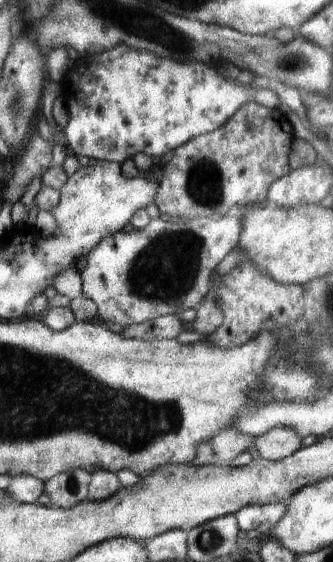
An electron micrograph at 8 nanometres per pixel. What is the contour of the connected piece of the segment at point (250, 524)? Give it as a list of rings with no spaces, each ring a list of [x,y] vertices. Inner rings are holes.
[[[284,503],[249,505],[236,512],[234,516],[242,532],[259,530],[262,535],[267,536],[285,515],[284,510],[286,510]]]

